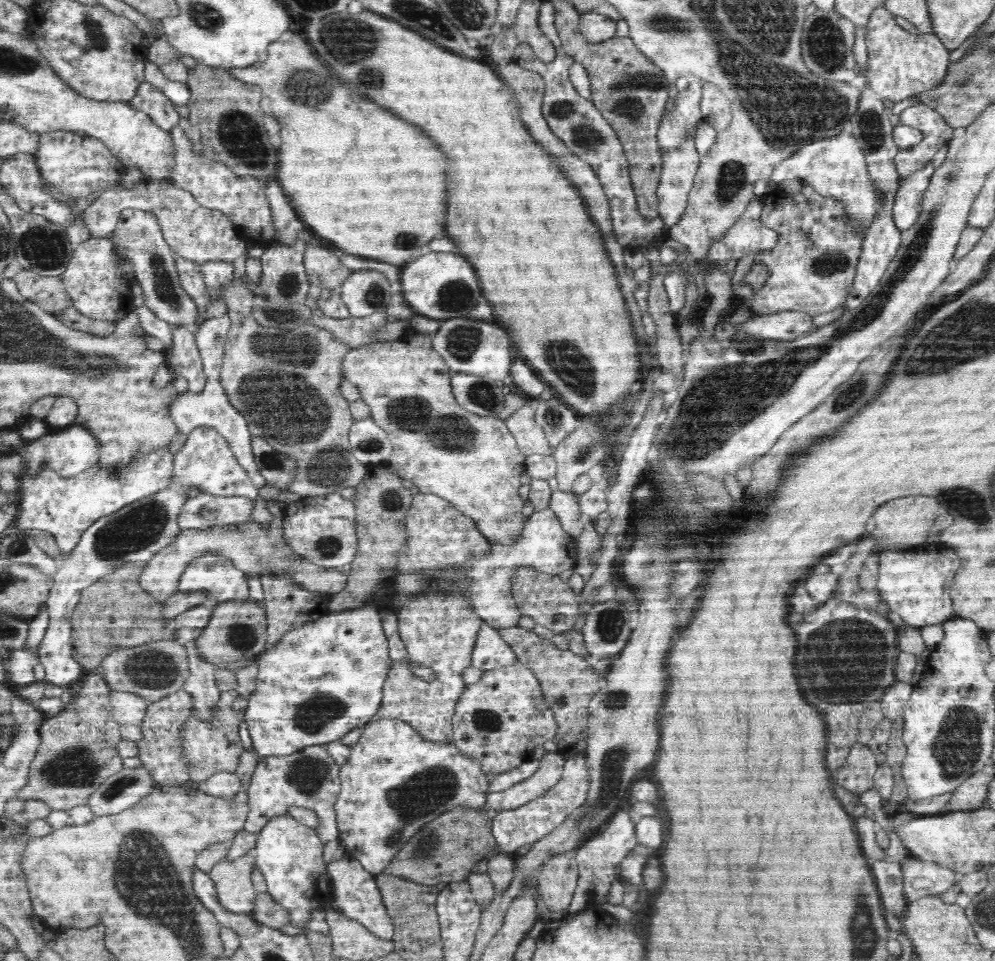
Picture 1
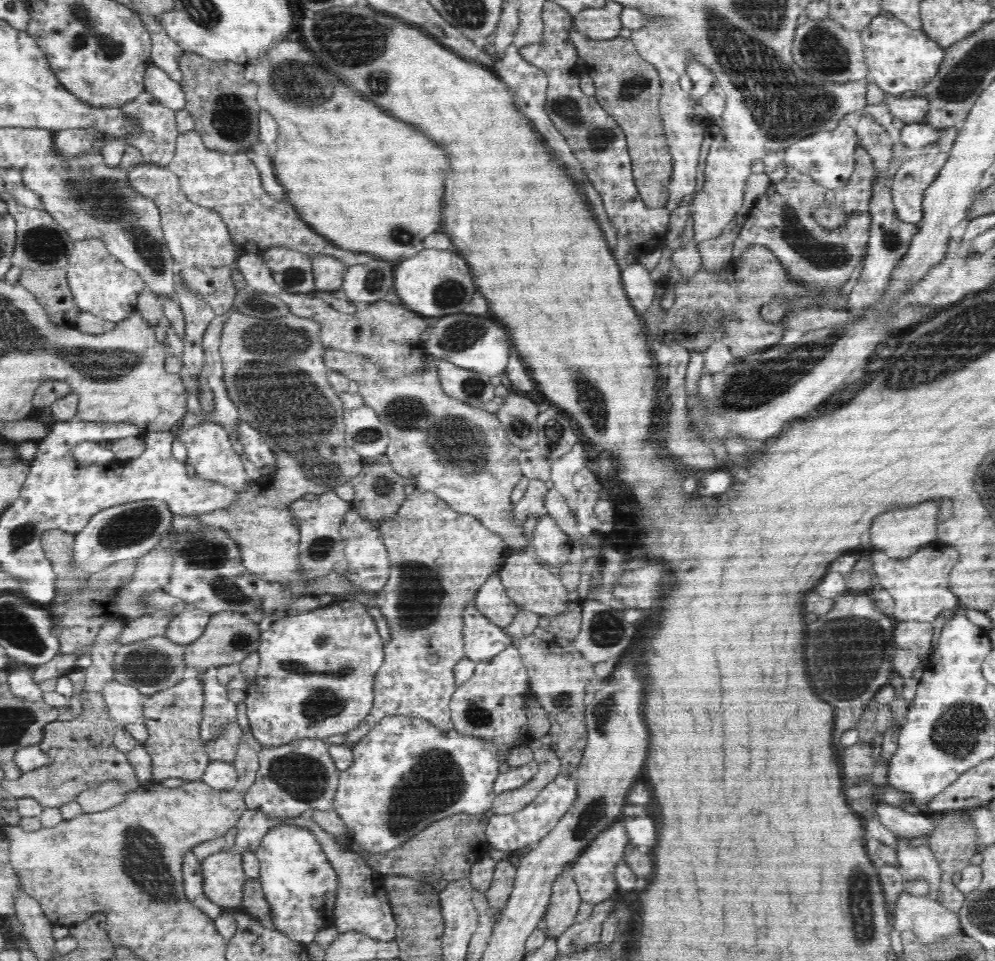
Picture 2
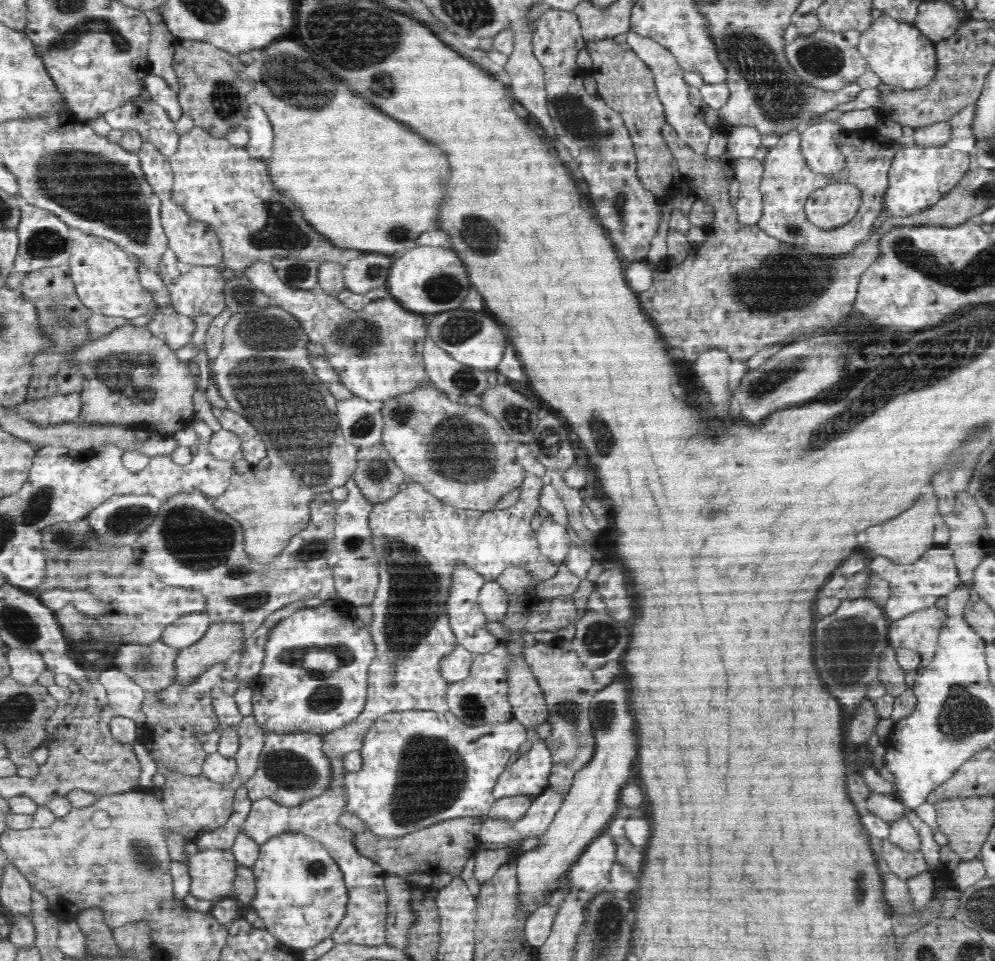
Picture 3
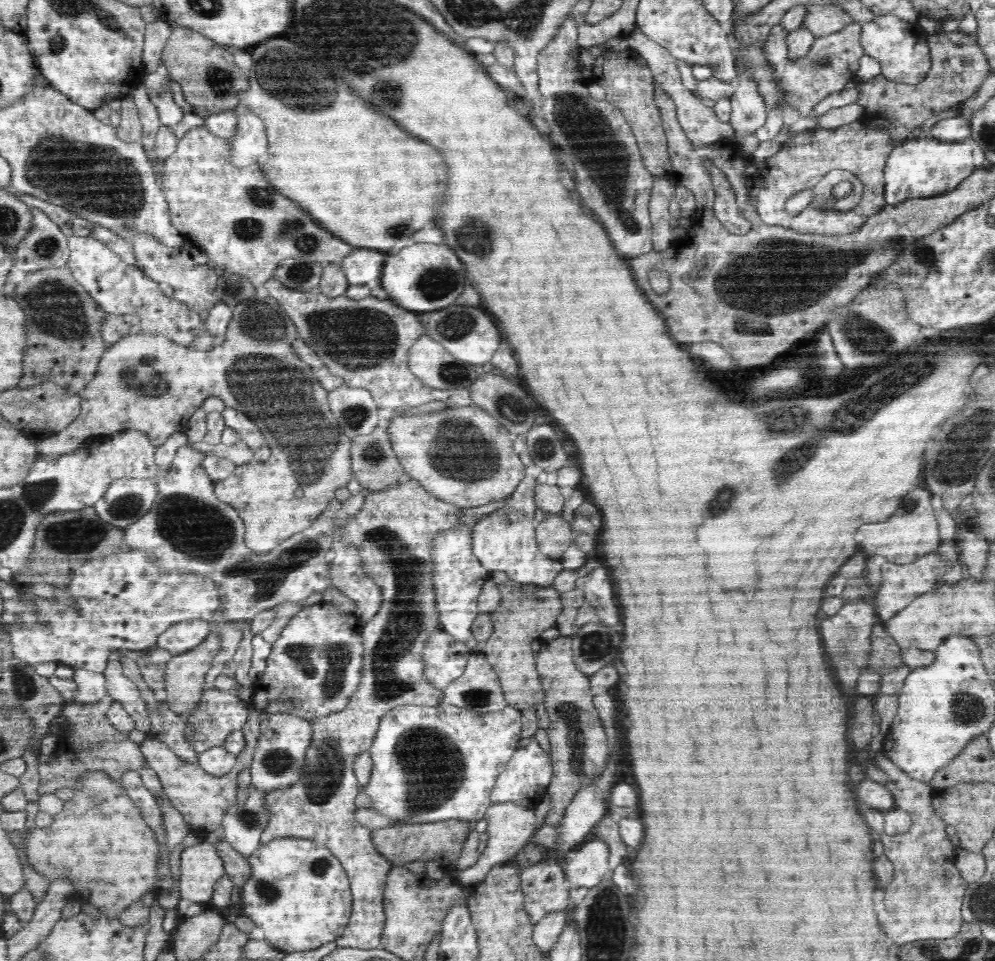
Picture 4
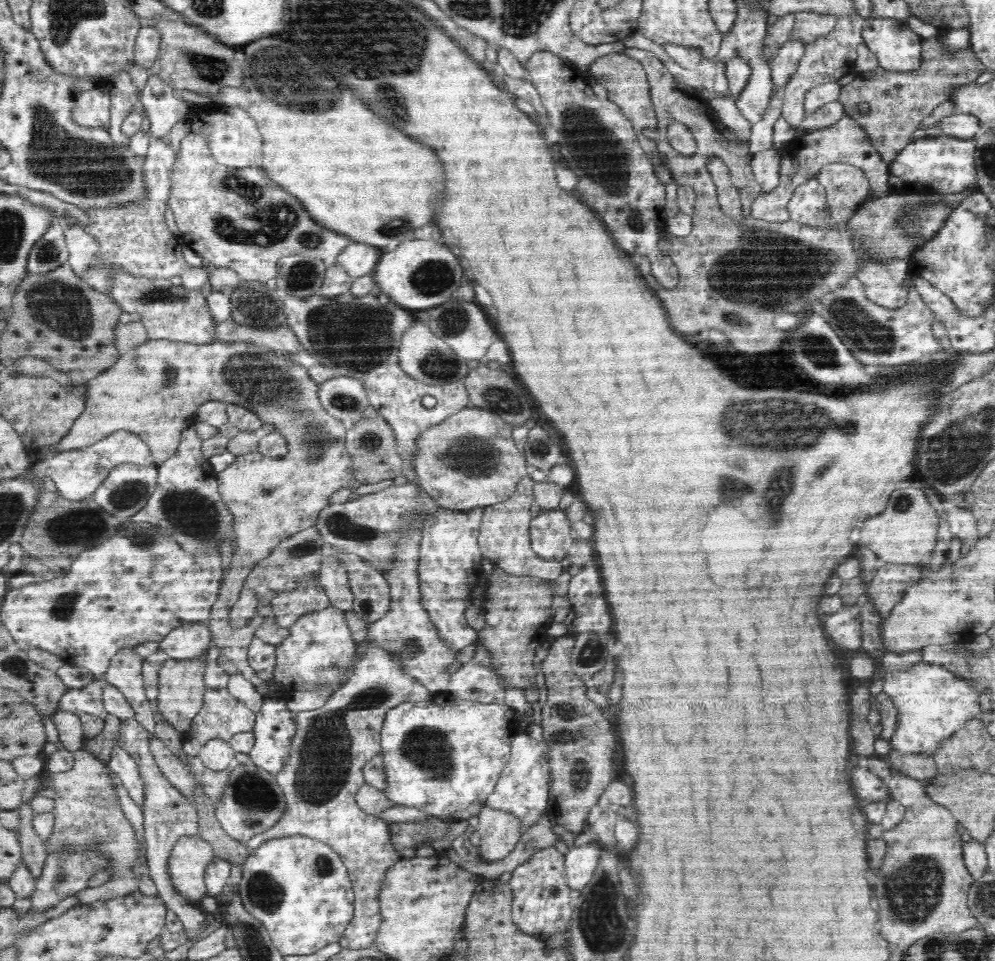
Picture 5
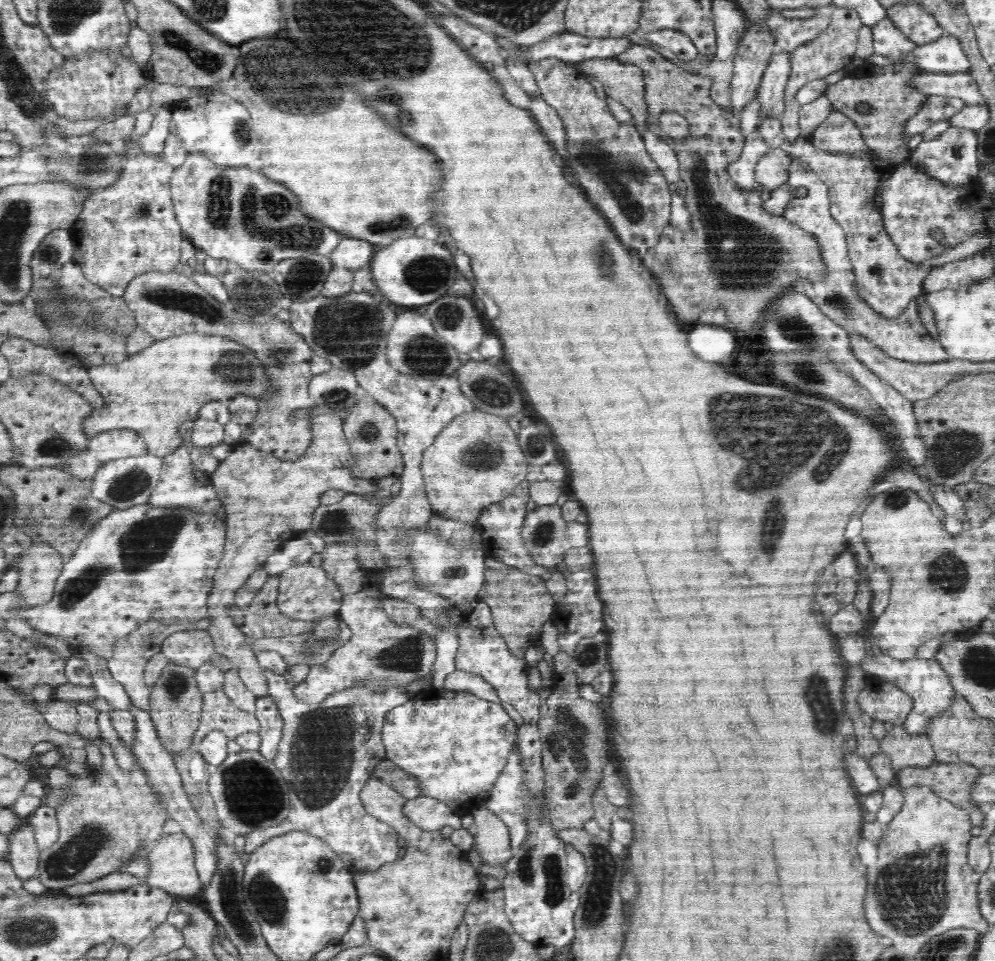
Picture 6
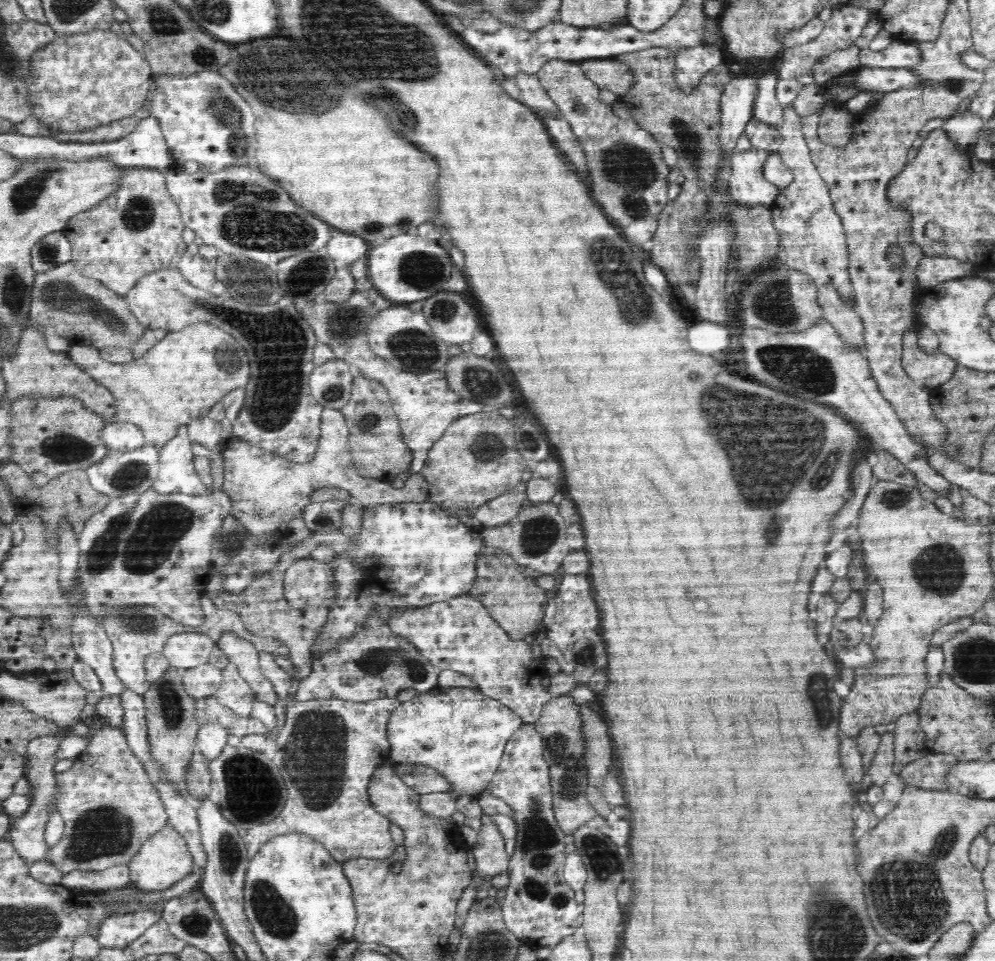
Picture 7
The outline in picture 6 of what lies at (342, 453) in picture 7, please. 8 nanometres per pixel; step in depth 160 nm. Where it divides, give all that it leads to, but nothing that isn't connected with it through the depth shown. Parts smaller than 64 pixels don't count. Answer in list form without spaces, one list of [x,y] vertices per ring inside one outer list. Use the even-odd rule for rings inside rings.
[[[336,416],[314,417],[311,420],[311,445],[295,464],[282,463],[250,444],[236,444],[230,456],[210,475],[225,508],[227,531],[224,558],[216,570],[214,588],[207,600],[210,614],[207,631],[212,637],[215,652],[223,654],[232,662],[248,690],[257,697],[268,696],[267,678],[264,669],[258,665],[246,635],[228,615],[228,606],[234,604],[236,590],[246,584],[250,574],[258,570],[281,543],[311,528],[313,514],[320,505],[318,497],[327,490],[366,495],[374,503],[382,503],[382,506],[392,500],[392,497],[375,498],[380,490],[376,481],[362,480],[351,475],[355,458],[343,433],[343,424],[344,420]]]

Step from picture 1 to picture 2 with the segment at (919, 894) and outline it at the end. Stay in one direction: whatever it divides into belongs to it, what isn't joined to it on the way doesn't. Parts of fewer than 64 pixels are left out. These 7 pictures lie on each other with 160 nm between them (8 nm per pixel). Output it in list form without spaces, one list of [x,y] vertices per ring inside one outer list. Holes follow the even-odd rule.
[[[900,839],[896,842],[897,864],[899,872],[907,880],[924,878],[929,886],[927,897],[936,901],[938,889],[941,887],[942,870],[931,848],[925,845],[916,847],[910,845],[910,839]]]

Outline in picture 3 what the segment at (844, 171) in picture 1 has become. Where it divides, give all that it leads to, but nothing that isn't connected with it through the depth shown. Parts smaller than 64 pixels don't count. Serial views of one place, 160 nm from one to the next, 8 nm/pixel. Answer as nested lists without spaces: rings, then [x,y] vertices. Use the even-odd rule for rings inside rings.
[[[816,120],[801,131],[801,151],[812,172],[834,174],[846,166],[836,138],[844,129],[838,121]]]

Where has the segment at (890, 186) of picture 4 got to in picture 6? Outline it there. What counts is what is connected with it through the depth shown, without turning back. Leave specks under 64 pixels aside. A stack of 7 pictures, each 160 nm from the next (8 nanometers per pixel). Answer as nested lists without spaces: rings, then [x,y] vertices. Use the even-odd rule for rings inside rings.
[[[950,127],[934,140],[919,143],[914,150],[910,150],[908,159],[917,164],[930,178],[950,186],[968,186],[972,180],[979,178],[977,136],[972,130]]]

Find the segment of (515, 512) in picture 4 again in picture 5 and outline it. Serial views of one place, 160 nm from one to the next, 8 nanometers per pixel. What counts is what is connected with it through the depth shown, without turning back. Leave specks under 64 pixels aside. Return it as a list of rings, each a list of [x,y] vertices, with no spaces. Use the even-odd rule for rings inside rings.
[[[527,474],[518,483],[516,491],[508,497],[508,500],[484,507],[482,524],[478,530],[478,545],[483,558],[488,558],[496,568],[506,570],[508,574],[554,580],[564,570],[560,566],[561,561],[554,562],[540,558],[540,555],[534,552],[530,544],[529,528],[533,519],[530,515],[530,508],[532,508],[535,500],[533,495],[534,484],[535,481]]]

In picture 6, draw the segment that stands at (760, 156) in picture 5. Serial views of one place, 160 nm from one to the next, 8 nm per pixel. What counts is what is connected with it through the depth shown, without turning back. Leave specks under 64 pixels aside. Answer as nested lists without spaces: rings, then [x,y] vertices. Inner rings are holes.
[[[769,148],[757,162],[755,179],[761,186],[761,190],[765,191],[765,195],[788,182],[790,165],[791,156],[781,148]]]

